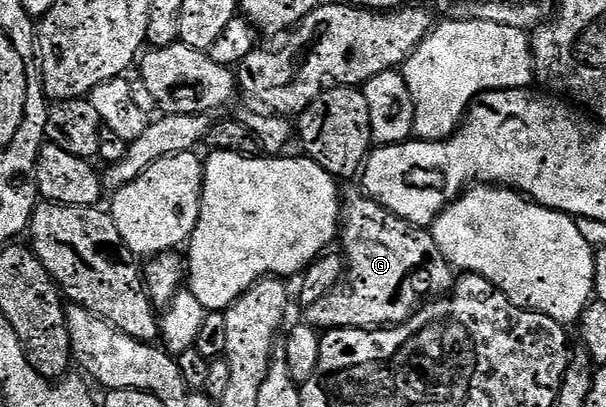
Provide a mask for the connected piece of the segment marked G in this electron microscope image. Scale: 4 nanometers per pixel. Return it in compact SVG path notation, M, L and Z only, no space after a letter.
M363 192L347 194L342 205L342 241L346 254L346 276L318 303L303 310L303 320L317 331L330 329L382 329L400 327L415 318L417 311L429 299L440 299L451 293L454 266L444 258L444 252L427 228L412 225L394 215L384 205Z

